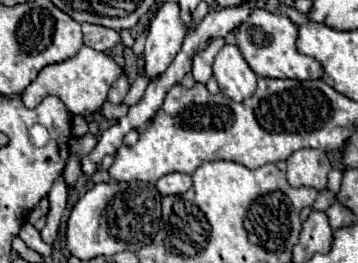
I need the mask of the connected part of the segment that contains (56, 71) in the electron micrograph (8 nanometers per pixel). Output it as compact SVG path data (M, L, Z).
M81 47L75 57L67 59L67 61L63 61L63 63L55 63L55 65L45 67L45 69L37 75L37 79L23 91L21 99L23 99L25 107L35 109L35 107L43 101L43 97L53 95L53 97L59 97L59 99L65 103L67 111L69 111L73 117L77 117L77 115L91 117L91 115L95 115L95 113L103 107L103 103L105 103L105 99L107 99L109 87L111 87L121 75L123 75L123 69L121 69L121 65L119 65L113 57L109 57L107 53L95 51L95 49L91 49L91 47Z

